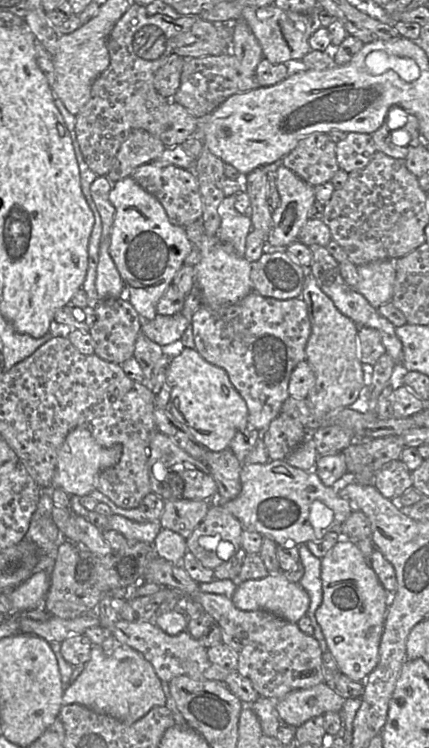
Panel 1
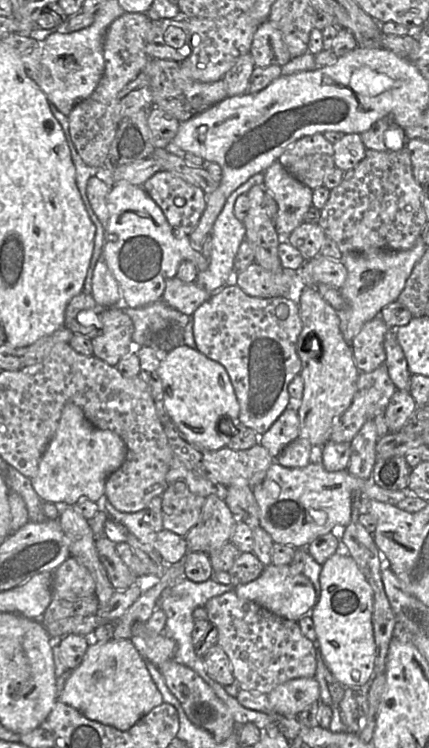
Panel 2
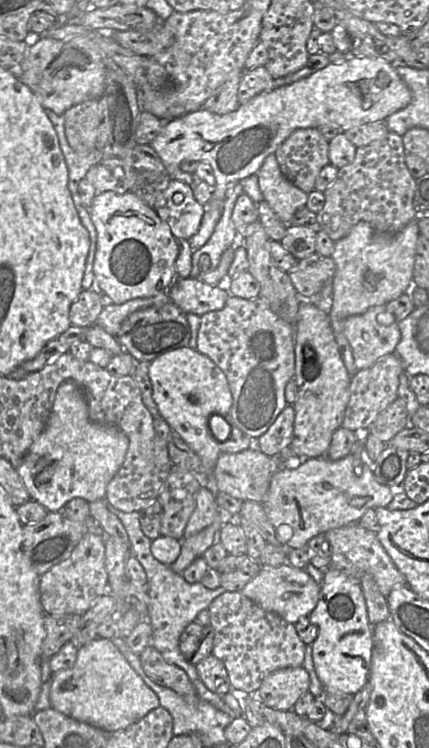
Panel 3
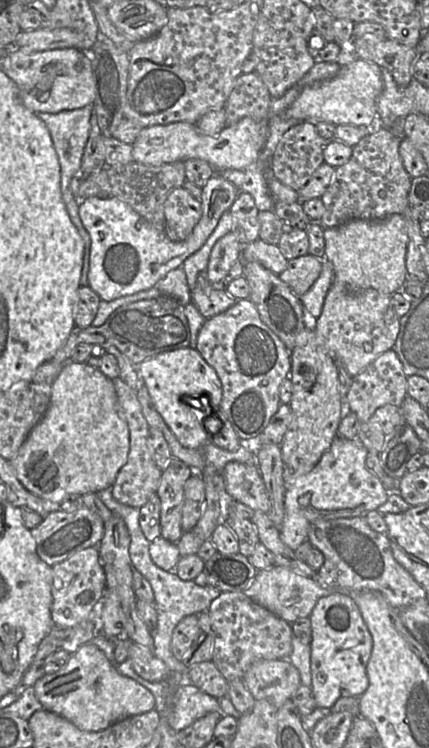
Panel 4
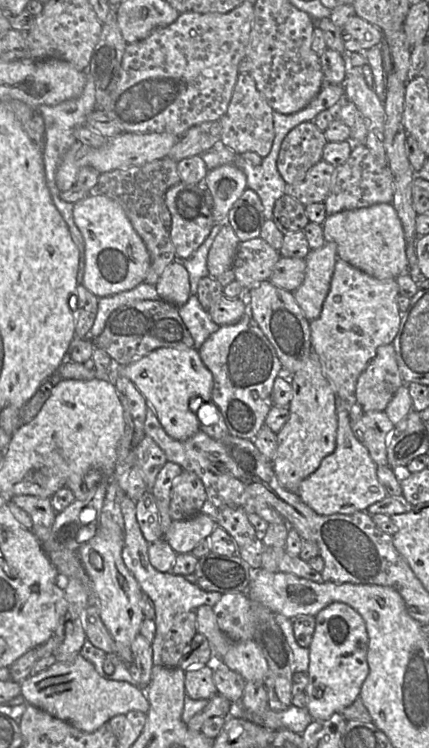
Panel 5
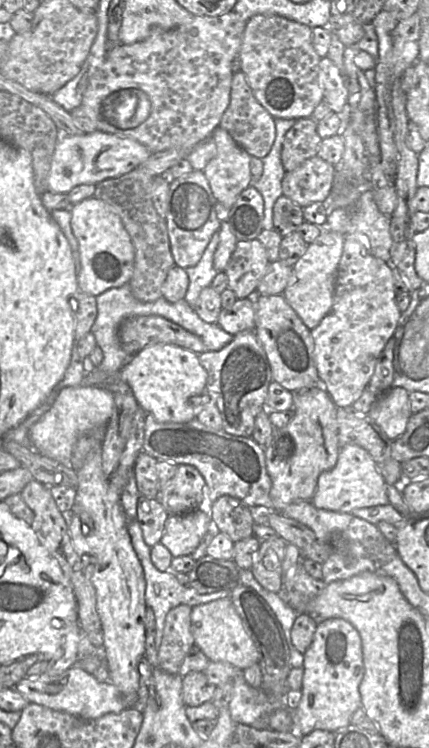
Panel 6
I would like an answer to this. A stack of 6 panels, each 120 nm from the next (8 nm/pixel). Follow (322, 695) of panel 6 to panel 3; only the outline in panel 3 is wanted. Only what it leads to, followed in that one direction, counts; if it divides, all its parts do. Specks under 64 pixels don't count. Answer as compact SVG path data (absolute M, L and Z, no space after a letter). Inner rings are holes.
M325 569L317 605L308 617L316 628L312 657L324 692L354 696L369 681L373 647L372 626L359 580L337 569Z

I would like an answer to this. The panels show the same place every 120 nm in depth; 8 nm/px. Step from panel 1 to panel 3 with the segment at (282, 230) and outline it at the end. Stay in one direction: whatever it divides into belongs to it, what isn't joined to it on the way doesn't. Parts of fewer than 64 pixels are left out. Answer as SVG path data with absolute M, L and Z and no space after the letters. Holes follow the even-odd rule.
M275 154L265 158L257 177L264 200L284 224L288 224L295 212L306 205L308 194L285 178Z

